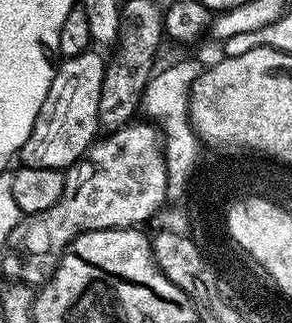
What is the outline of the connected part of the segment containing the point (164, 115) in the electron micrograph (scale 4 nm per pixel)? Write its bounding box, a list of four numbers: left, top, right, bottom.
[141,61,204,190]

